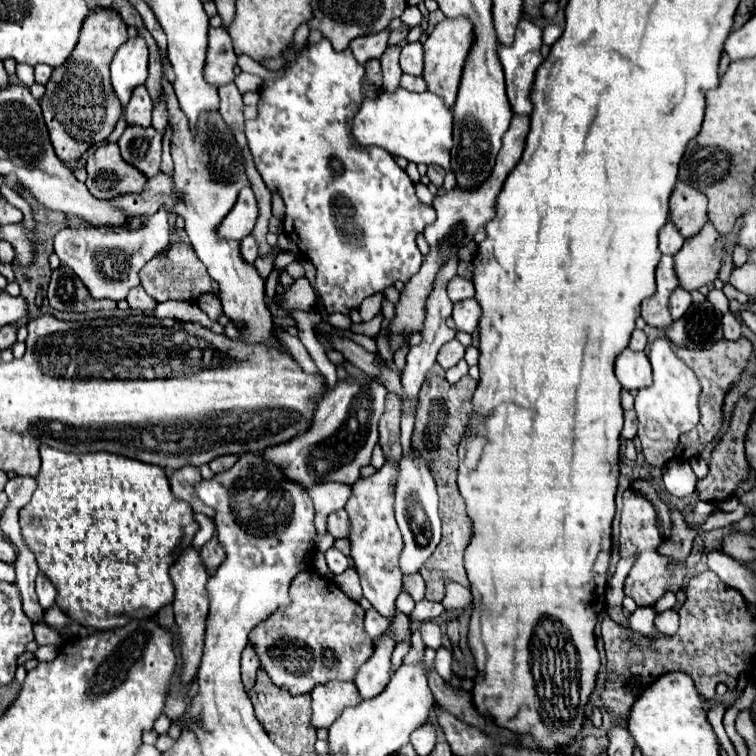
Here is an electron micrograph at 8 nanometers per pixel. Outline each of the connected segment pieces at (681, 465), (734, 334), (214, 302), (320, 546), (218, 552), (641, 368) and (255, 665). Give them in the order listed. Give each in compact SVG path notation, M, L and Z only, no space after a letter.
M673 458L663 466L663 484L665 490L677 498L691 496L697 486L697 476L691 470L691 464L687 460Z
M727 312L727 314L723 316L723 334L725 334L727 340L737 340L737 338L741 338L741 322L739 322L739 318L737 318L735 314L731 314L731 312Z
M203 294L203 296L197 300L197 304L199 304L199 308L201 308L211 320L217 320L219 314L223 312L223 310L221 310L221 302L219 302L219 298L217 298L215 294Z
M315 532L315 540L313 540L315 550L319 550L319 552L327 552L327 550L333 546L333 540L335 540L335 538L333 538L329 532L325 532L325 534Z
M213 534L213 538L201 548L201 558L203 558L203 564L207 566L209 574L215 574L215 570L221 566L221 562L225 560L225 550L223 546L219 544L219 538L217 534Z
M625 348L615 362L615 376L625 390L639 390L651 386L653 372L645 352Z
M249 642L249 646L243 650L243 658L241 658L241 674L243 674L243 684L245 686L255 684L255 676L257 676L259 668L261 668L259 656L257 656L253 644Z

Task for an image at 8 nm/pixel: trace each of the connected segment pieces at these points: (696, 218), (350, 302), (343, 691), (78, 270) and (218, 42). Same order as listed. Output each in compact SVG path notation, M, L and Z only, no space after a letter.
M677 182L669 200L669 218L687 240L707 222L707 196L685 182Z
M323 38L315 46L305 46L299 56L293 56L291 48L285 50L283 56L283 78L263 82L259 90L261 100L257 104L259 116L245 122L247 146L265 186L283 198L283 232L317 270L317 302L323 304L327 314L341 312L349 316L349 312L357 310L367 296L393 286L397 280L407 282L419 272L423 256L417 248L417 236L435 220L435 210L417 198L407 172L397 166L387 150L377 146L359 148L353 138L351 122L359 104L367 96L377 96L379 90L363 80L365 68L355 60L351 50L335 52L331 42Z
M329 680L327 684L319 684L311 692L311 724L315 728L329 728L343 712L343 708L351 704L359 704L363 698L353 682Z
M159 210L147 218L147 222L135 230L99 230L99 228L65 228L55 236L55 254L71 268L91 292L93 298L127 298L127 292L139 286L139 270L153 256L157 256L169 244L171 226L167 224L167 212Z
M219 26L219 28L209 28L207 60L205 60L205 68L203 68L203 72L205 72L205 80L207 80L209 84L213 84L215 88L233 82L233 80L235 80L235 72L233 72L235 64L237 64L237 56L235 56L235 52L233 52L233 44L231 44L231 38L229 38L227 30L221 28L221 26Z

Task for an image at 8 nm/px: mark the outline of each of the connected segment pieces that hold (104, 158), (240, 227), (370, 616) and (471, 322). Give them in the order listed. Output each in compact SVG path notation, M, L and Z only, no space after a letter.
M103 144L87 158L87 188L95 198L111 200L121 194L141 192L147 178L119 156L117 144Z
M243 188L231 212L219 224L219 240L237 240L241 242L251 234L257 220L257 202L251 188Z
M373 608L365 612L365 632L371 638L377 638L379 634L383 634L387 630L387 618L379 616L379 612L375 612Z
M469 298L469 300L461 300L461 302L455 302L453 304L453 320L457 324L457 330L463 330L463 332L473 332L479 324L479 316L481 316L481 308L477 304L475 298Z

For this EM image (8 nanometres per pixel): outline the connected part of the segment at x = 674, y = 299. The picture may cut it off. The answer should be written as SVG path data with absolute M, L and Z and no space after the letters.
M677 288L677 290L671 294L671 298L669 298L671 318L673 318L673 320L681 318L681 316L687 312L689 306L691 306L691 294L689 294L687 290L683 290L683 288Z

